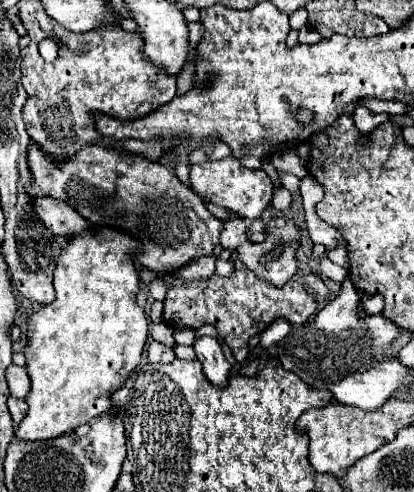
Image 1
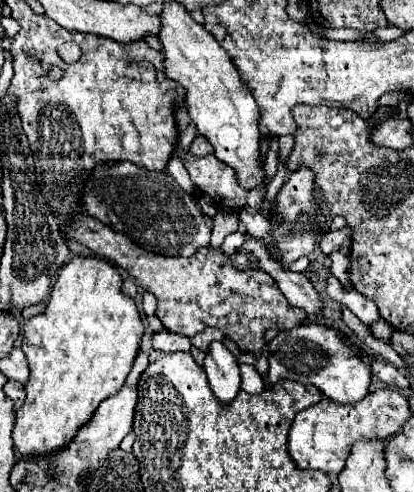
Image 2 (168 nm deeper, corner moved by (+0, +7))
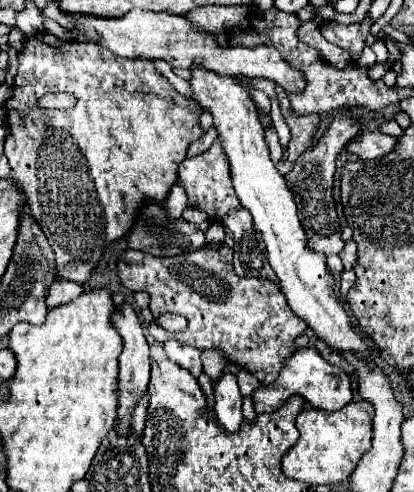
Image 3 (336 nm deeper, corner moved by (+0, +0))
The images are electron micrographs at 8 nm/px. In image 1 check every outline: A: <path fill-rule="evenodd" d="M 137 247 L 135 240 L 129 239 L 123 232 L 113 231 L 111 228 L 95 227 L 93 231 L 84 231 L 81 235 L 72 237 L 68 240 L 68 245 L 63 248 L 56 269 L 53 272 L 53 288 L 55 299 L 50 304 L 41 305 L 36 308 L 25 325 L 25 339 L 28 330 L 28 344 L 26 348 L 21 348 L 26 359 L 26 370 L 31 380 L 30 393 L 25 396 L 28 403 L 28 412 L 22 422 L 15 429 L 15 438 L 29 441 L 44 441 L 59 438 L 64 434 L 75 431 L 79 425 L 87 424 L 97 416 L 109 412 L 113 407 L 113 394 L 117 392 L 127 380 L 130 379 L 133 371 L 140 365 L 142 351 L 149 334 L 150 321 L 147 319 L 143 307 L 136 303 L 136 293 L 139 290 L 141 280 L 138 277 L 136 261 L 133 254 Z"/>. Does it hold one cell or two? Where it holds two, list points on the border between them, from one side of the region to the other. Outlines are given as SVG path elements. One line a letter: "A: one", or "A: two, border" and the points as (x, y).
A: one

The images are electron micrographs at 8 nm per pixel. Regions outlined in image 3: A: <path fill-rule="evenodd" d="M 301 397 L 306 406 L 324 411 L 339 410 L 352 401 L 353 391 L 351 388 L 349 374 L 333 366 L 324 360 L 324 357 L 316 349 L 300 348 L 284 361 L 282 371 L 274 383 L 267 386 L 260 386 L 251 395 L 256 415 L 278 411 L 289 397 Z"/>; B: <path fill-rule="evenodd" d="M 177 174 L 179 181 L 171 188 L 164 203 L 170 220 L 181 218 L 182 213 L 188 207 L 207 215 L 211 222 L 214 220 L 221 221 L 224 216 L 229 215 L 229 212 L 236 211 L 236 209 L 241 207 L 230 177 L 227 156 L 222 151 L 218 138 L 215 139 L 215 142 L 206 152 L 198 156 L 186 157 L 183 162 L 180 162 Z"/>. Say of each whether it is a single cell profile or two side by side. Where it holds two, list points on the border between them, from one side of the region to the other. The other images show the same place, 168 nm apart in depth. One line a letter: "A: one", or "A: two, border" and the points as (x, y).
A: one
B: two, border (179, 180), (185, 192), (187, 206)

